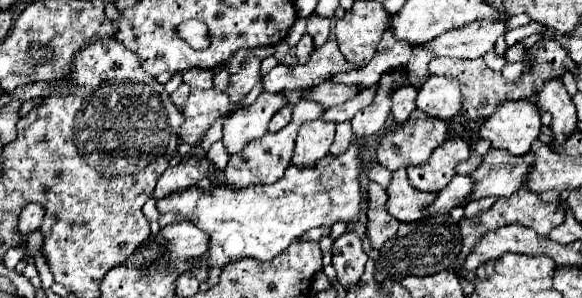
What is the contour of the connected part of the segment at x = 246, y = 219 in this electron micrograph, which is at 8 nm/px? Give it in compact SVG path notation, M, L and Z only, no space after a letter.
M352 143L346 153L334 157L326 155L318 161L314 169L298 169L290 165L282 179L278 179L272 185L252 185L240 191L228 189L224 183L212 185L212 191L202 191L196 185L186 189L184 193L172 193L158 201L158 213L160 213L160 225L166 227L168 223L176 221L192 221L202 231L210 235L210 267L224 267L228 263L236 263L244 257L252 257L256 261L270 261L276 255L280 255L296 237L300 237L304 231L312 227L332 227L334 223L356 223L362 211L362 187L360 187L360 173L362 173L362 161L360 153L366 149L364 143Z

